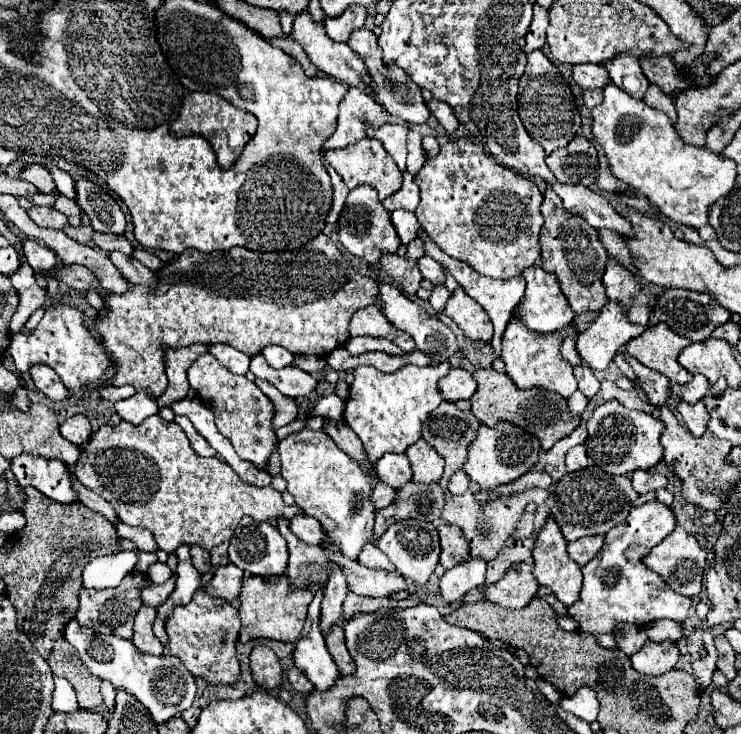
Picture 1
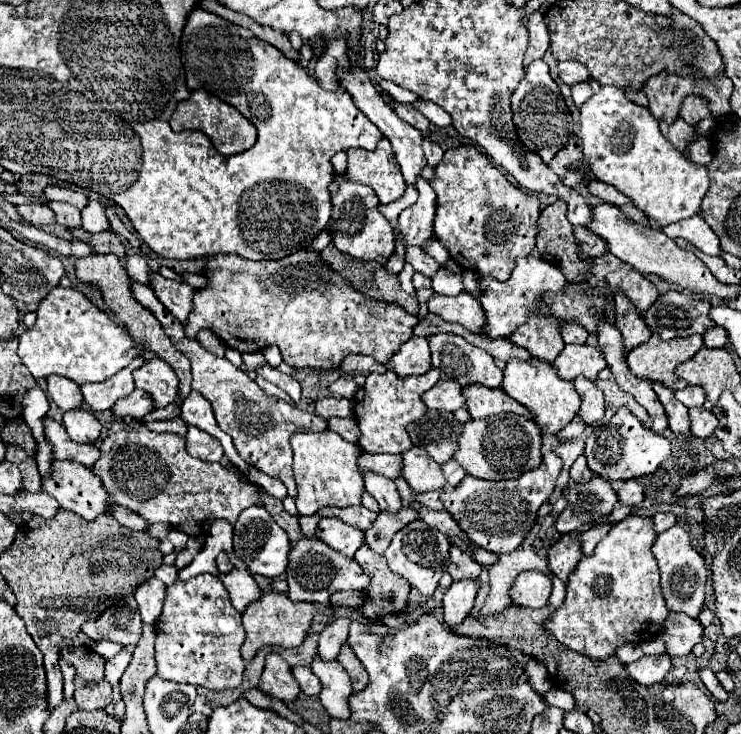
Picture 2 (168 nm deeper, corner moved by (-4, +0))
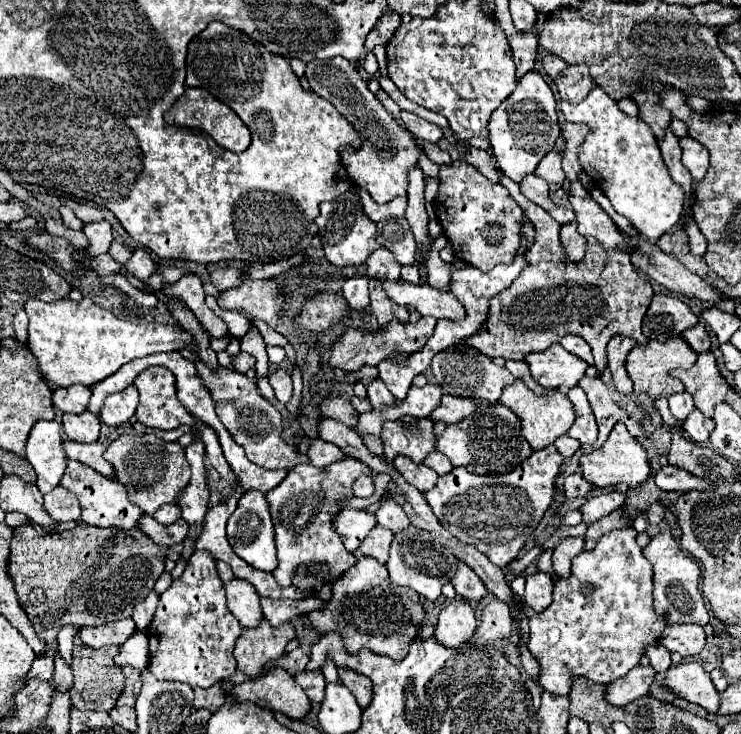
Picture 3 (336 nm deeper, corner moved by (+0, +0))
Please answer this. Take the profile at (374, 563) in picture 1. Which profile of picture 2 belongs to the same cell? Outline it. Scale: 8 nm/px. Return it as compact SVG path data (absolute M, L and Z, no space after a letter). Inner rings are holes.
M362 545L356 551L354 559L360 563L364 573L372 577L372 583L366 589L368 601L362 605L364 617L378 619L382 615L402 613L410 593L408 581L402 581L400 575L392 573L386 559L374 553L368 545Z

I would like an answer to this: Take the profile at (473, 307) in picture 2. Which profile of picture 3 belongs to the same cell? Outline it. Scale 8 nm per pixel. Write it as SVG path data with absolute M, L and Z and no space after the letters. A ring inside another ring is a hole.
M384 281L382 287L386 295L404 307L414 307L420 315L430 315L436 319L460 319L464 317L464 307L450 291L440 291L428 283L406 283L406 281Z

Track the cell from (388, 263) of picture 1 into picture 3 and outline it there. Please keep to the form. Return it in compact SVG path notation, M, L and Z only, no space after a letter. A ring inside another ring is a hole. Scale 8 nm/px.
M370 279L370 309L376 315L376 321L380 327L386 327L390 321L400 321L400 323L408 323L408 309L396 305L394 301L388 301L382 285L378 279Z

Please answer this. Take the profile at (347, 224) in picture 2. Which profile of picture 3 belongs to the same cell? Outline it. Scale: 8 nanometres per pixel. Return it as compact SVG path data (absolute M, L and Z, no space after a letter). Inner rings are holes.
M342 193L334 201L322 203L320 215L316 217L316 225L318 225L318 237L322 239L324 255L332 265L338 267L362 265L368 259L368 255L380 247L376 243L376 223L372 223L362 213L362 203L352 193Z

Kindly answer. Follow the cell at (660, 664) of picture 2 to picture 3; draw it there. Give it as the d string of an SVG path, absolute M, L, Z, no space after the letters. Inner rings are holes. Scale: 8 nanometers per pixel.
M638 665L636 669L628 671L628 675L612 681L612 685L606 687L606 701L616 707L624 707L638 697L644 697L650 689L650 683L654 679L654 669L652 667L642 667Z

